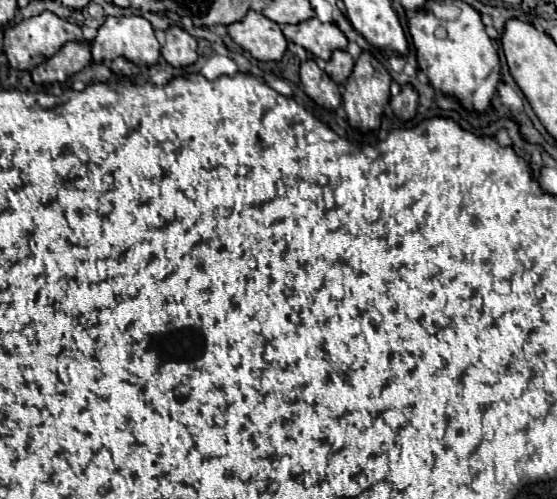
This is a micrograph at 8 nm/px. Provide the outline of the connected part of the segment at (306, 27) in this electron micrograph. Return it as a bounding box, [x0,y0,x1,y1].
[282,17,348,59]

